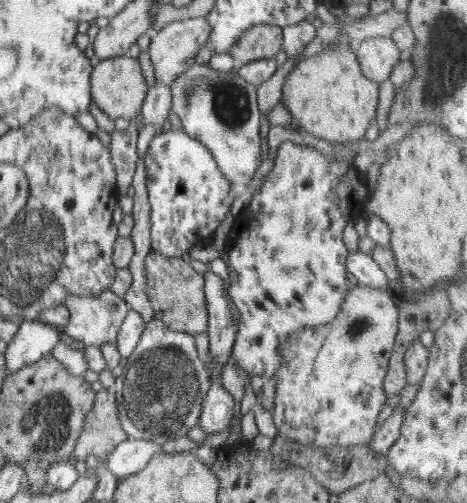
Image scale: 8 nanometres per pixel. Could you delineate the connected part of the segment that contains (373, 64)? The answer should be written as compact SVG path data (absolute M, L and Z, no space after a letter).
M391 37L370 38L357 48L361 72L378 85L389 79L392 68L400 61L400 51Z

